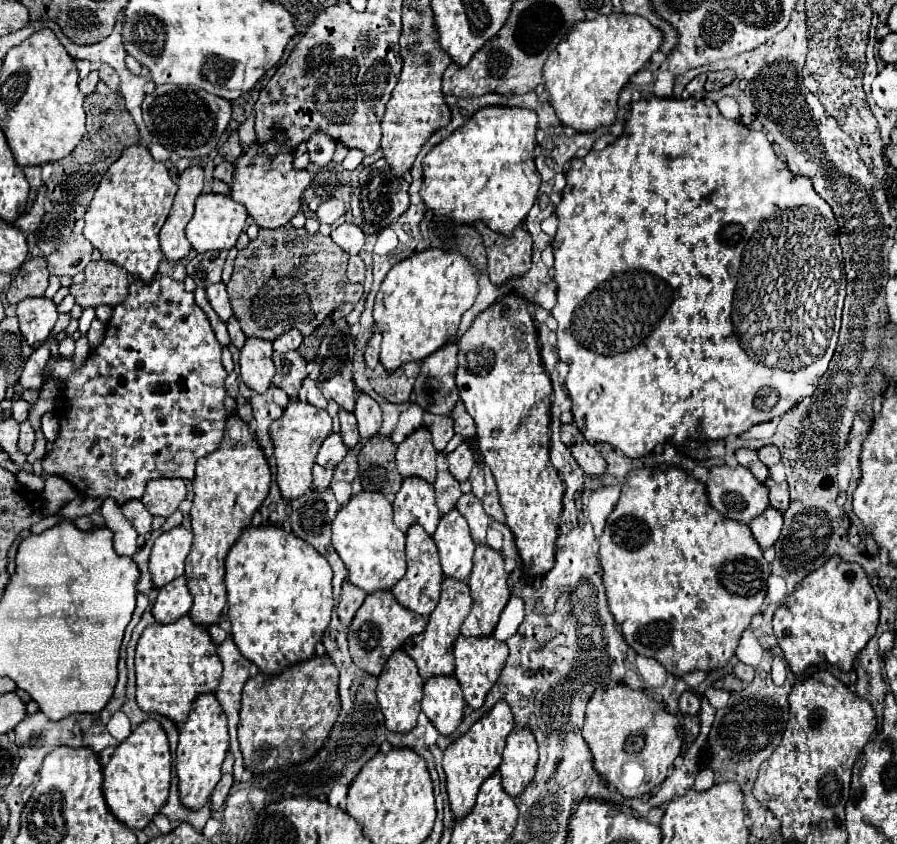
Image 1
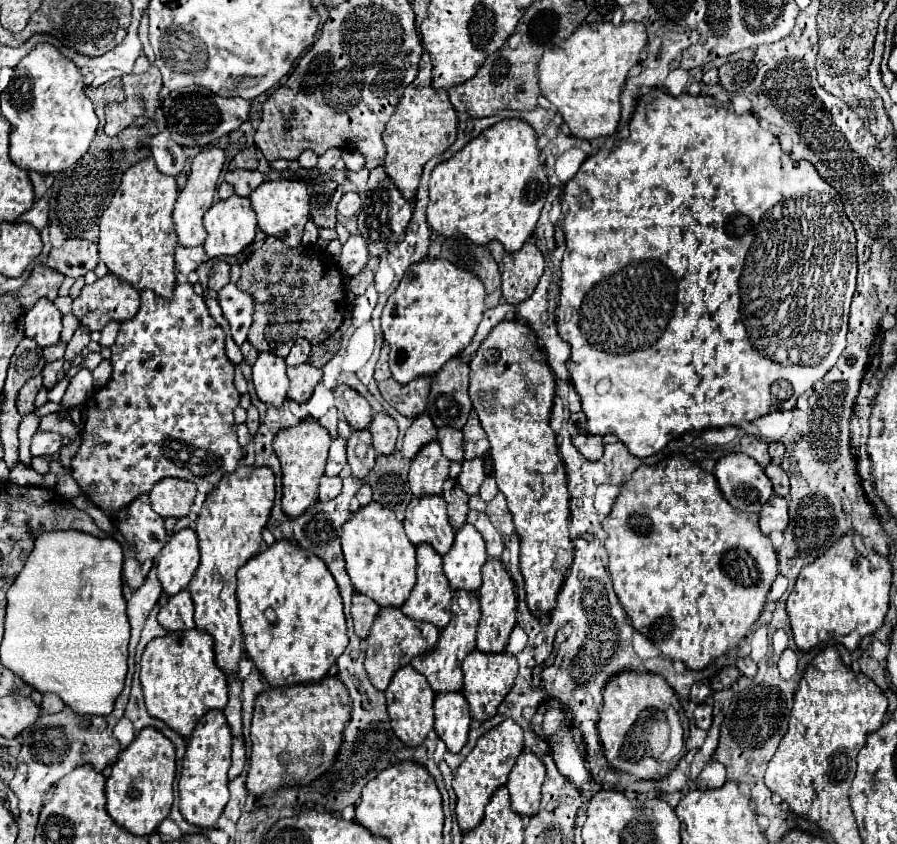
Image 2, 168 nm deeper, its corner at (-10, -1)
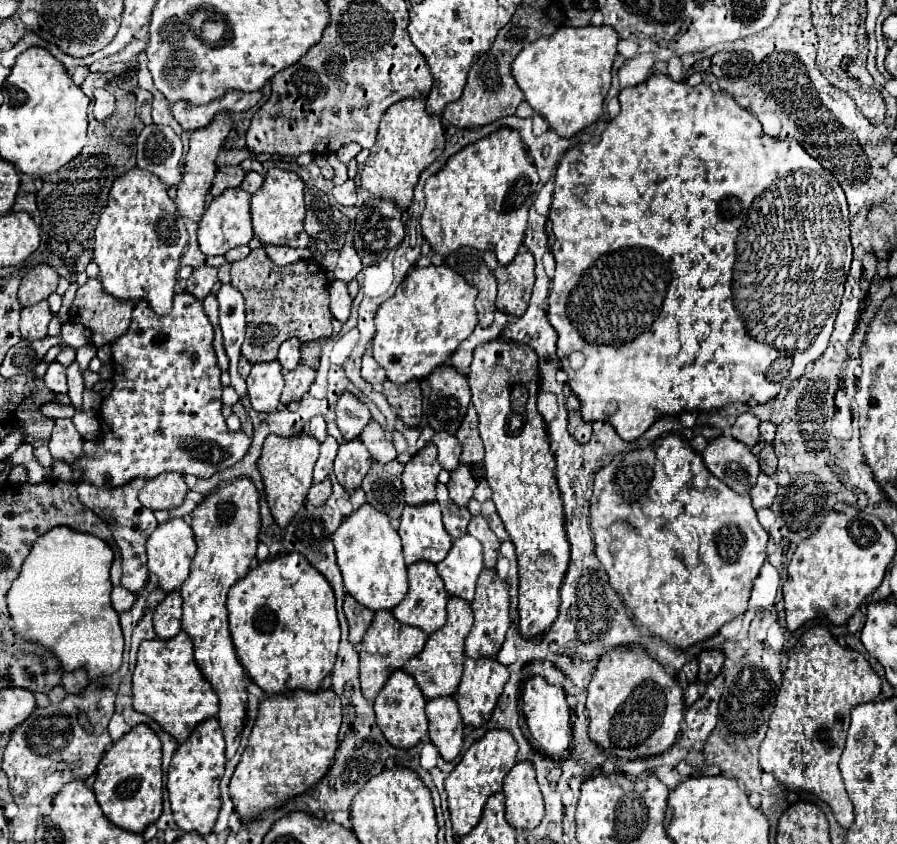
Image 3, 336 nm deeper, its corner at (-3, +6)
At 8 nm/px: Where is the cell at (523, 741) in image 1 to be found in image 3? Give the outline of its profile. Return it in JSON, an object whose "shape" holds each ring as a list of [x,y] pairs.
{"shape":[[[529,760],[517,762],[503,780],[507,798],[507,822],[513,828],[535,828],[543,818],[543,798]]]}

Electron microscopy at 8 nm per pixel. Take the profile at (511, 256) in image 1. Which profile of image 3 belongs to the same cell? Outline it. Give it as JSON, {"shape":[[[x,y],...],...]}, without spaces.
{"shape":[[[491,250],[483,252],[485,264],[497,278],[497,310],[513,316],[521,316],[529,304],[529,296],[535,284],[535,258],[529,250],[517,252],[511,264],[503,266]]]}

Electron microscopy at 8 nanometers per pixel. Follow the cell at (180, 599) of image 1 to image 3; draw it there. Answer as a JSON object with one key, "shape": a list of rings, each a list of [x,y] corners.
{"shape":[[[175,590],[153,612],[153,626],[159,638],[173,638],[181,630],[181,594]]]}

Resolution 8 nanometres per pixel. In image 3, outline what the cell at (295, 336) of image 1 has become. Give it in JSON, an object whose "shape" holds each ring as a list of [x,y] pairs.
{"shape":[[[289,338],[281,348],[279,348],[279,364],[287,370],[293,370],[299,364],[299,346],[301,342],[297,338]]]}

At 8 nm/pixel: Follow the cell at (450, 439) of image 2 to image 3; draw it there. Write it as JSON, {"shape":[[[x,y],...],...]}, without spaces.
{"shape":[[[435,432],[431,442],[439,448],[441,466],[451,472],[459,464],[459,454],[461,454],[459,440],[453,434],[449,434],[449,432]]]}

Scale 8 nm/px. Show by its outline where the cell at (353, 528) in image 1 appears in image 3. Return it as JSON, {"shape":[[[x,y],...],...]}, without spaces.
{"shape":[[[363,504],[341,522],[331,538],[347,594],[375,612],[391,610],[403,600],[407,594],[407,566],[401,552],[401,538],[383,512],[375,510],[371,504]]]}

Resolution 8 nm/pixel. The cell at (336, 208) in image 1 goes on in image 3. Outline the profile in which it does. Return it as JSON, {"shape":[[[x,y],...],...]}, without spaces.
{"shape":[[[347,180],[341,186],[333,188],[333,196],[341,206],[355,206],[357,202],[357,186],[353,180]]]}

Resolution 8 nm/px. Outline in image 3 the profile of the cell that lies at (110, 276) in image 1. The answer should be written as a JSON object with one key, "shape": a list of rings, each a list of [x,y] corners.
{"shape":[[[87,278],[87,282],[83,286],[79,286],[79,290],[75,294],[69,316],[71,316],[71,322],[81,324],[95,334],[95,336],[91,336],[91,342],[95,346],[103,346],[103,344],[111,344],[123,332],[127,332],[127,328],[131,324],[131,312],[133,312],[133,302],[131,300],[115,298],[115,296],[105,292],[99,278]]]}

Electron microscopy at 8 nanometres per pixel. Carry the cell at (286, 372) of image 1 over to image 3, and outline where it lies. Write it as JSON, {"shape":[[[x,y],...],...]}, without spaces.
{"shape":[[[299,364],[293,370],[283,370],[285,376],[285,388],[281,394],[281,402],[289,404],[293,400],[301,400],[303,394],[309,390],[309,386],[315,382],[317,372],[305,364]]]}

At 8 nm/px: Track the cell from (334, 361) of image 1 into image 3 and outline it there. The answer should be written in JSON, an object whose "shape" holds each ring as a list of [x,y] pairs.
{"shape":[[[343,392],[335,404],[337,412],[337,426],[345,440],[359,438],[361,430],[369,424],[371,414],[369,408],[351,392]]]}

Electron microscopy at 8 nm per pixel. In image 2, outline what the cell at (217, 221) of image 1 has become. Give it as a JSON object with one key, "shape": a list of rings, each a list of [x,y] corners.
{"shape":[[[232,195],[230,199],[214,203],[204,215],[204,227],[208,237],[204,251],[208,257],[238,255],[254,243],[256,213],[248,197]]]}

